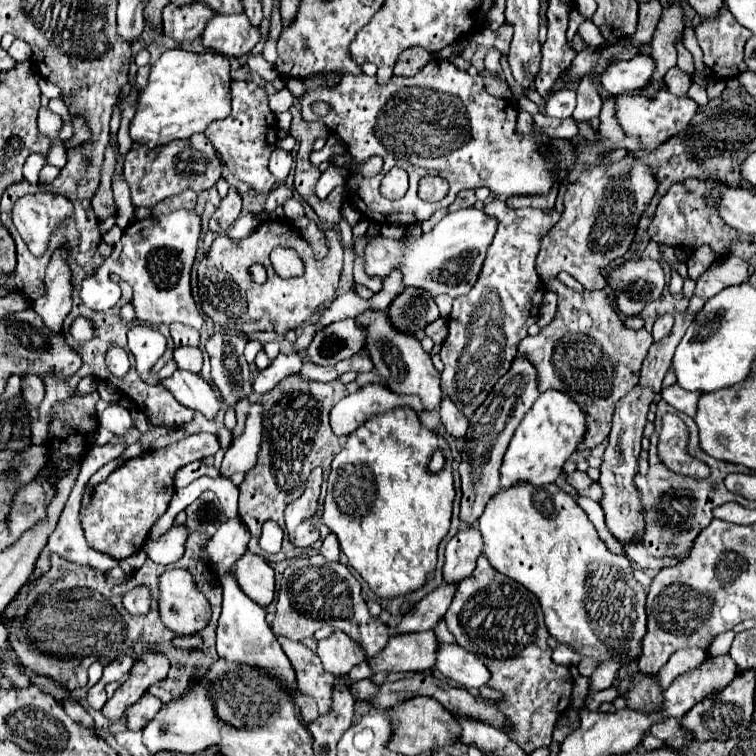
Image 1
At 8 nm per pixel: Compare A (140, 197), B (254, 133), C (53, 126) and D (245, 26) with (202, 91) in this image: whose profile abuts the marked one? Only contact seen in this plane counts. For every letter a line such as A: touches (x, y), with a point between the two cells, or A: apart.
A: touches (168, 143)
B: touches (230, 110)
C: apart
D: touches (217, 52)

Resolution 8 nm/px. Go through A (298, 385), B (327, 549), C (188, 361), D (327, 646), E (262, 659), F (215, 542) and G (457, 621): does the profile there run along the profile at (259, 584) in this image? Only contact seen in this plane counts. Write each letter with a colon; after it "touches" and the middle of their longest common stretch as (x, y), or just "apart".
A: touches (259, 555)
B: apart
C: apart
D: apart
E: touches (244, 593)
F: touches (238, 560)
G: apart

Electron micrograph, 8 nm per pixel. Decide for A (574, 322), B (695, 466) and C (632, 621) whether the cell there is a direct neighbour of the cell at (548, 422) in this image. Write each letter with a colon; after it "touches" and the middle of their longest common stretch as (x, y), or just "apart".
A: touches (575, 402)
B: apart
C: touches (527, 482)

